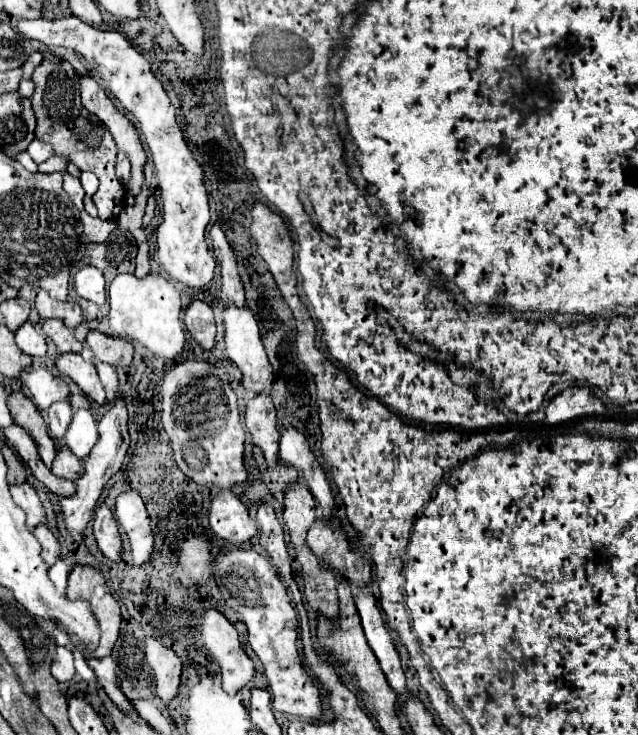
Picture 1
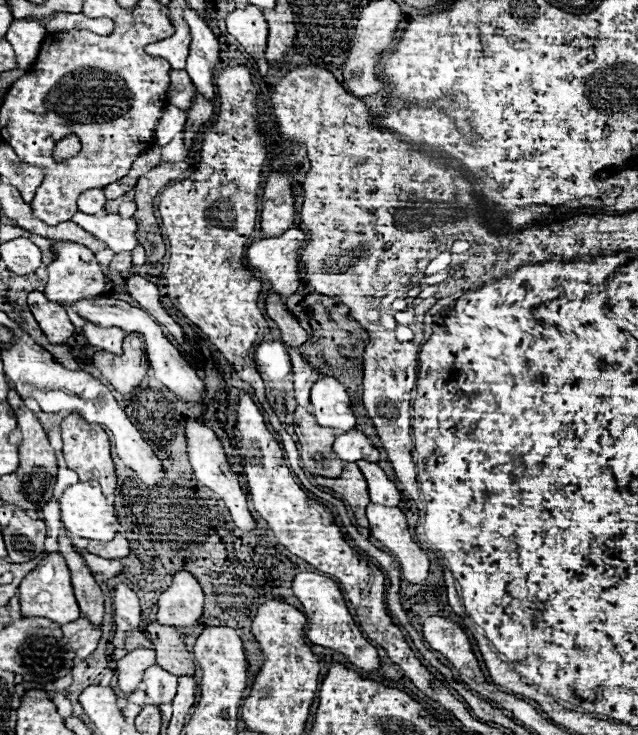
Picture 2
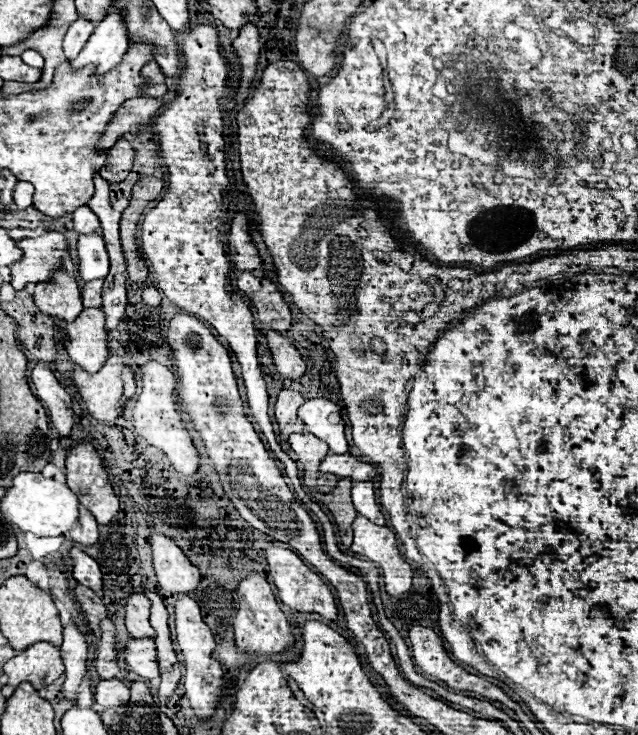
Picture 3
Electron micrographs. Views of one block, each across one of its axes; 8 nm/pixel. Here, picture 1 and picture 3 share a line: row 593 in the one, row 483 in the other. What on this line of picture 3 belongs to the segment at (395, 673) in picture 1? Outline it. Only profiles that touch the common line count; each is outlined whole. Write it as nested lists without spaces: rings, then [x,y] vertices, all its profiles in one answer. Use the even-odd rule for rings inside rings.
[[[358,482],[358,484],[354,484],[352,486],[352,502],[354,502],[356,512],[360,516],[366,516],[370,522],[380,524],[380,526],[386,524],[384,514],[382,514],[380,506],[376,504],[376,498],[374,498],[372,482]]]

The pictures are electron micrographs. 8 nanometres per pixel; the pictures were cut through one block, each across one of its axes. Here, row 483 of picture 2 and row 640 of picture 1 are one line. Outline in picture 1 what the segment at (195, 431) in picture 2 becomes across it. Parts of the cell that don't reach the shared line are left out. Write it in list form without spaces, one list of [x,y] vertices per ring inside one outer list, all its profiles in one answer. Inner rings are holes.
[[[214,608],[202,612],[200,628],[202,648],[218,662],[224,690],[236,694],[254,676],[254,664],[242,650],[236,628]]]

